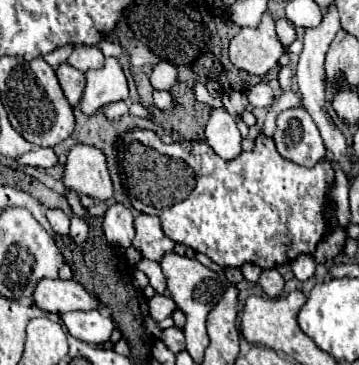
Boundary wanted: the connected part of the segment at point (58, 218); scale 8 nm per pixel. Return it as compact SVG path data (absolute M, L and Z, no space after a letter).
M50 209L48 211L48 221L50 221L50 225L52 225L52 229L54 229L56 235L60 235L60 237L66 237L68 235L70 219L60 209Z

